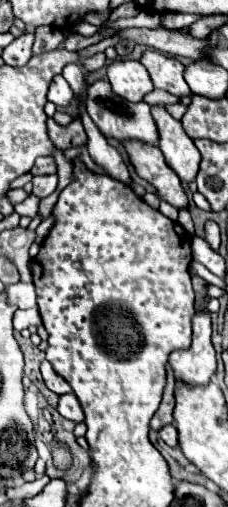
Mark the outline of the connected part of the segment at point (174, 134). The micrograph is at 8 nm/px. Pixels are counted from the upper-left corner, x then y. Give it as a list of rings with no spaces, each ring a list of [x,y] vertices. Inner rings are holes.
[[[151,106],[151,114],[159,128],[159,150],[165,162],[183,182],[195,180],[195,172],[199,172],[199,150],[183,130],[181,120],[175,120],[165,106]]]

